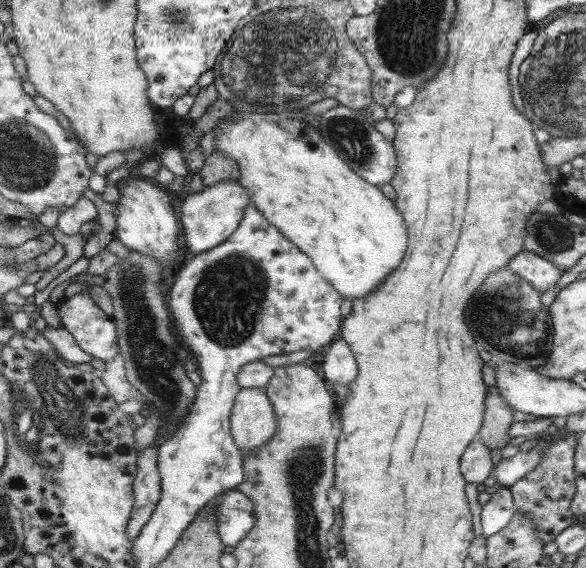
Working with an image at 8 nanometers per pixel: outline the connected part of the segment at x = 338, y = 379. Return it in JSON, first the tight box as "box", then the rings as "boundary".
{"box":[321,337,358,386],"boundary":[[[340,337],[332,342],[323,356],[321,369],[324,373],[323,377],[326,377],[331,384],[347,386],[358,377],[354,352]]]}

